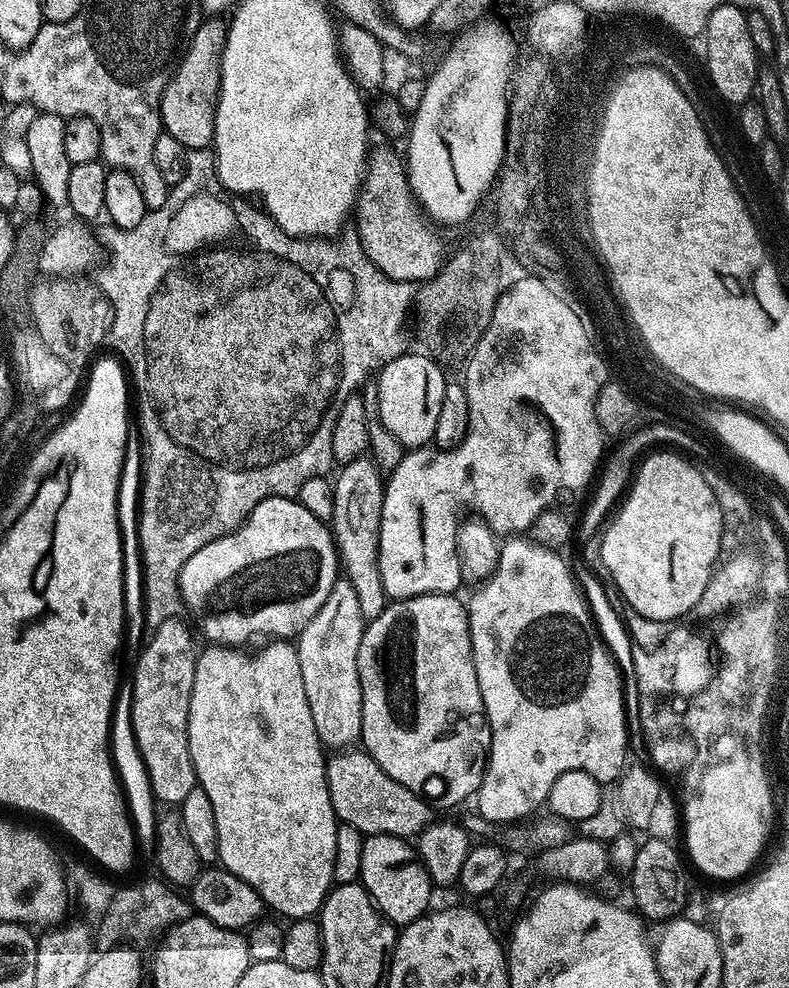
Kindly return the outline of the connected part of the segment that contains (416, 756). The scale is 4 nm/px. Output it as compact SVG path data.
M427 592L424 596L411 596L405 600L392 600L378 614L378 618L367 621L362 642L358 646L358 678L362 686L362 730L360 740L363 751L378 762L394 782L402 782L406 790L414 790L424 797L429 804L444 808L452 808L463 800L471 801L480 788L484 777L484 767L488 764L488 751L492 745L492 731L488 725L488 719L484 713L482 702L482 690L478 690L478 674L474 670L474 658L472 657L472 639L468 629L468 609L465 601L459 600L456 594L447 592Z

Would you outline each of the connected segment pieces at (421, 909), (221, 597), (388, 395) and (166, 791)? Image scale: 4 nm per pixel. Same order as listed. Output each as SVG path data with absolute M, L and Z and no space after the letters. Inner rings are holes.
M365 836L362 846L362 870L359 883L371 894L376 908L393 925L403 926L414 922L429 911L434 885L428 872L418 859L418 852L403 836Z
M287 496L266 498L258 506L254 506L254 510L239 528L235 528L228 536L223 536L206 546L202 546L202 550L198 550L198 554L194 554L188 559L186 566L182 566L180 571L180 596L182 597L183 607L187 611L189 608L196 615L196 620L200 623L200 628L204 631L204 636L208 639L208 642L216 646L240 646L243 645L243 640L248 640L251 636L258 635L259 632L265 632L268 638L299 637L301 630L310 622L310 618L314 618L314 614L318 614L322 602L326 602L334 582L338 579L336 541L332 538L329 525L325 521L323 524L306 505L299 504L298 501L299 499Z
M405 354L385 364L379 369L374 385L382 426L408 450L420 450L433 443L432 435L434 426L438 424L438 413L442 410L446 383L444 372L440 369L443 367L431 356L419 355Z
M171 616L150 633L148 645L136 660L136 680L131 681L134 738L155 799L161 805L168 804L164 806L178 806L190 790L198 787L188 741L190 694L194 690L198 647L191 630L182 621L180 616Z

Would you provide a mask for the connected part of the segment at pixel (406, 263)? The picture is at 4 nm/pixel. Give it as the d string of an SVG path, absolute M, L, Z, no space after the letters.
M384 144L377 148L375 145L369 151L360 191L356 193L354 220L355 216L354 234L360 239L366 258L370 258L382 274L395 280L423 282L431 279L441 268L440 240L432 233L433 225L422 215L412 195L401 153L399 156Z

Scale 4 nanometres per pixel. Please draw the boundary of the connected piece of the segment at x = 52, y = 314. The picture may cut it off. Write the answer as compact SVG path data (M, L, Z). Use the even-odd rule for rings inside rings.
M53 277L41 279L32 290L30 308L32 310L32 320L34 322L35 335L42 339L47 347L50 345L50 336L66 336L66 326L72 326L72 330L86 330L88 332L88 359L100 348L100 344L105 343L110 323L111 310L107 299L94 284L84 282L80 278Z

